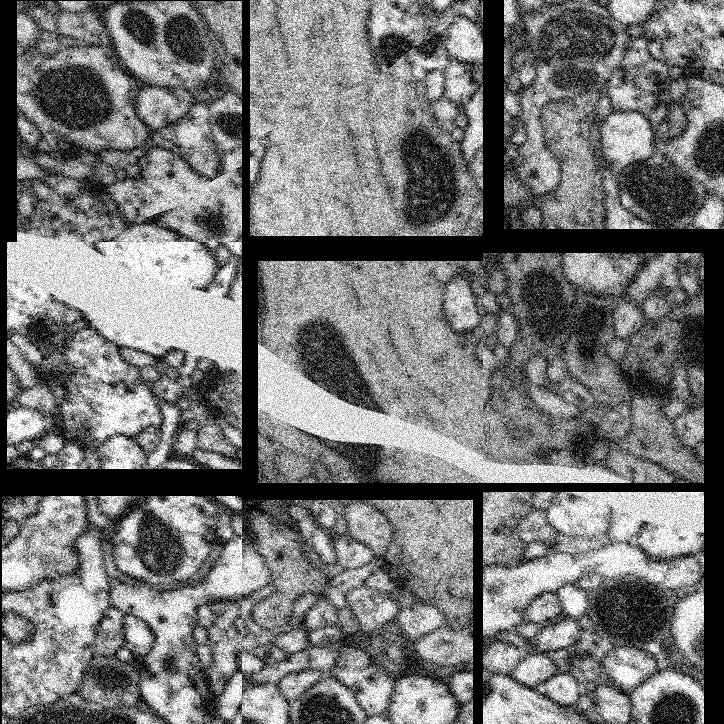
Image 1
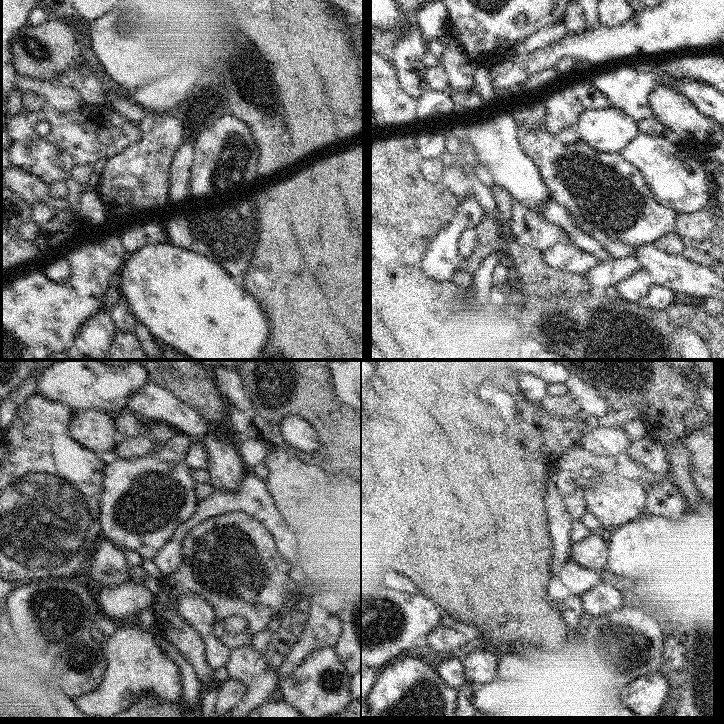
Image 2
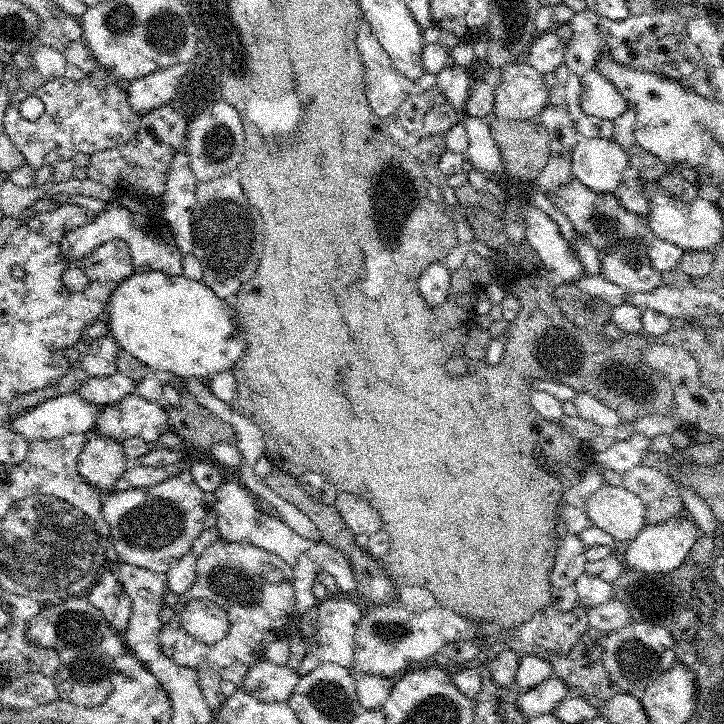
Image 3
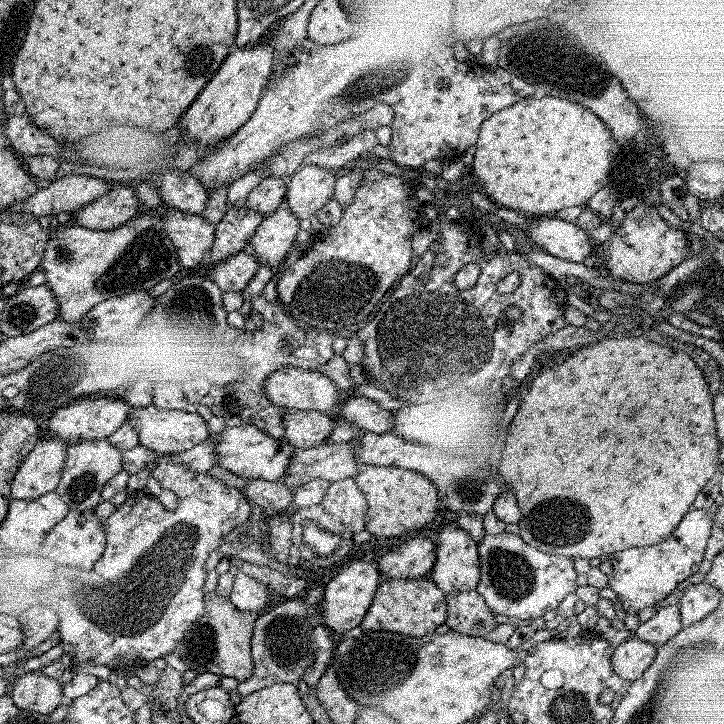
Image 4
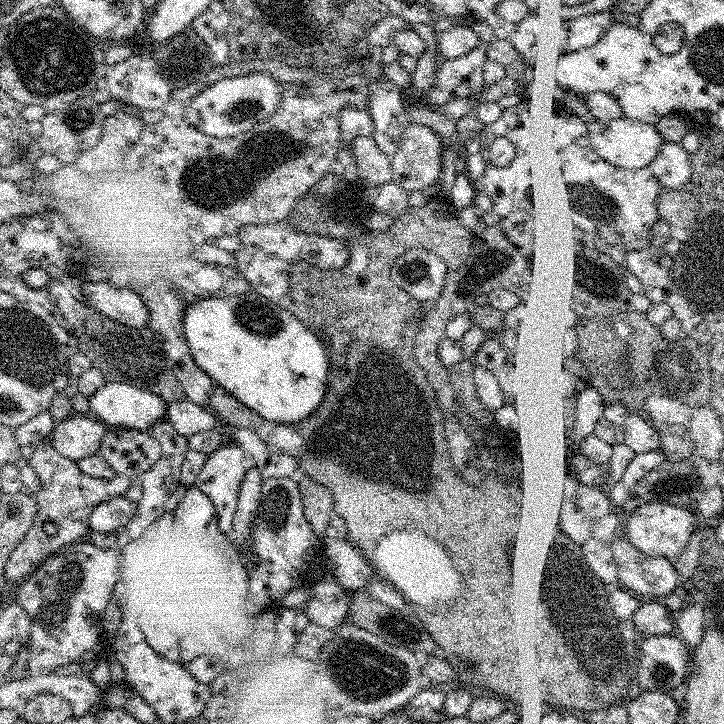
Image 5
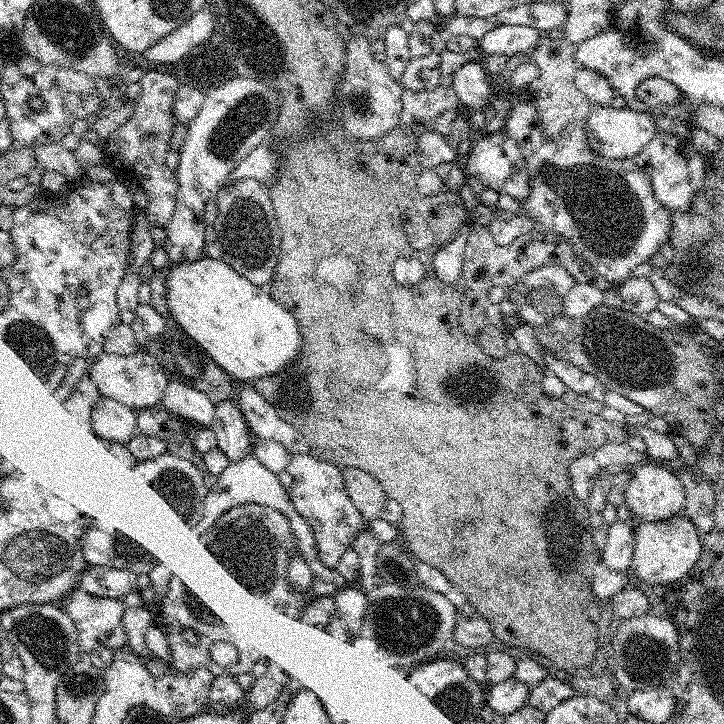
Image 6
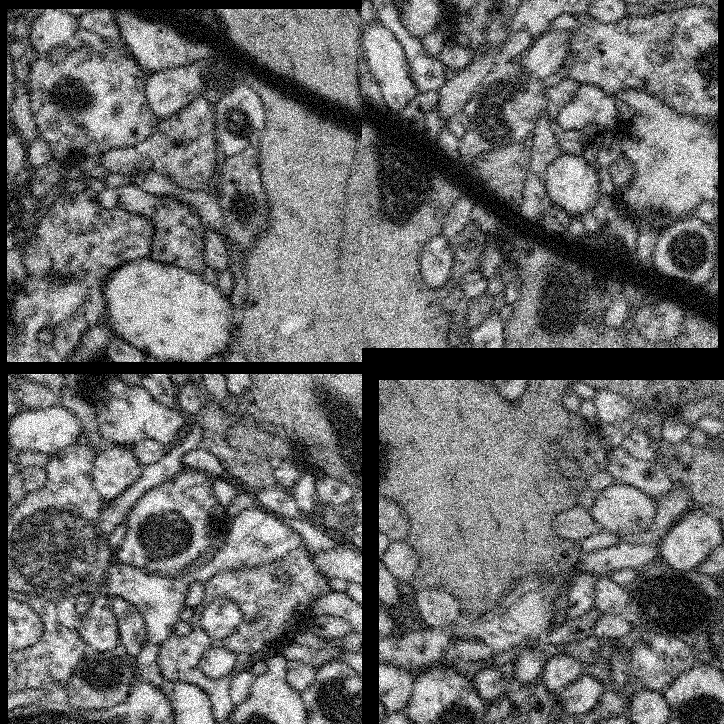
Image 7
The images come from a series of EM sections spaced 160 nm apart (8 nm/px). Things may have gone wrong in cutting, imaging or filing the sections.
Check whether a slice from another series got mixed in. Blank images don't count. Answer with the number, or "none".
4

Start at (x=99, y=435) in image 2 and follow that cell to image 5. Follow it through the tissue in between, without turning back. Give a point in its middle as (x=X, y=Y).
(x=79, y=437)

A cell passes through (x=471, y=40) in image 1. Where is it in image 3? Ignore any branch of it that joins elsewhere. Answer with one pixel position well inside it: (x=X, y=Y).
(x=393, y=23)

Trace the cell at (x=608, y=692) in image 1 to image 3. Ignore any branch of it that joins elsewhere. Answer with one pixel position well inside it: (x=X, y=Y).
(x=626, y=712)

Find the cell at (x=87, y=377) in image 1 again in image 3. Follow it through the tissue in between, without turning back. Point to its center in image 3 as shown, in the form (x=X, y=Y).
(x=134, y=417)

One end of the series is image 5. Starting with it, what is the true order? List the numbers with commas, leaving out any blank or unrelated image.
5, 6, 2, 3, 7, 1

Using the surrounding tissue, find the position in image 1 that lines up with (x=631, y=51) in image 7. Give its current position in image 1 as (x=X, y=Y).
(x=682, y=15)

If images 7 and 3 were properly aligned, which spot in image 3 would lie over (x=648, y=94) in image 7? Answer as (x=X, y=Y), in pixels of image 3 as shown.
(x=663, y=93)

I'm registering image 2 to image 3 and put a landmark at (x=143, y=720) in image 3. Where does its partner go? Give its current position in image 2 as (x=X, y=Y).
(x=138, y=705)

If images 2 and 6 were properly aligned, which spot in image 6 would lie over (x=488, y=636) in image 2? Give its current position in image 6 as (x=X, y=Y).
(x=519, y=630)

